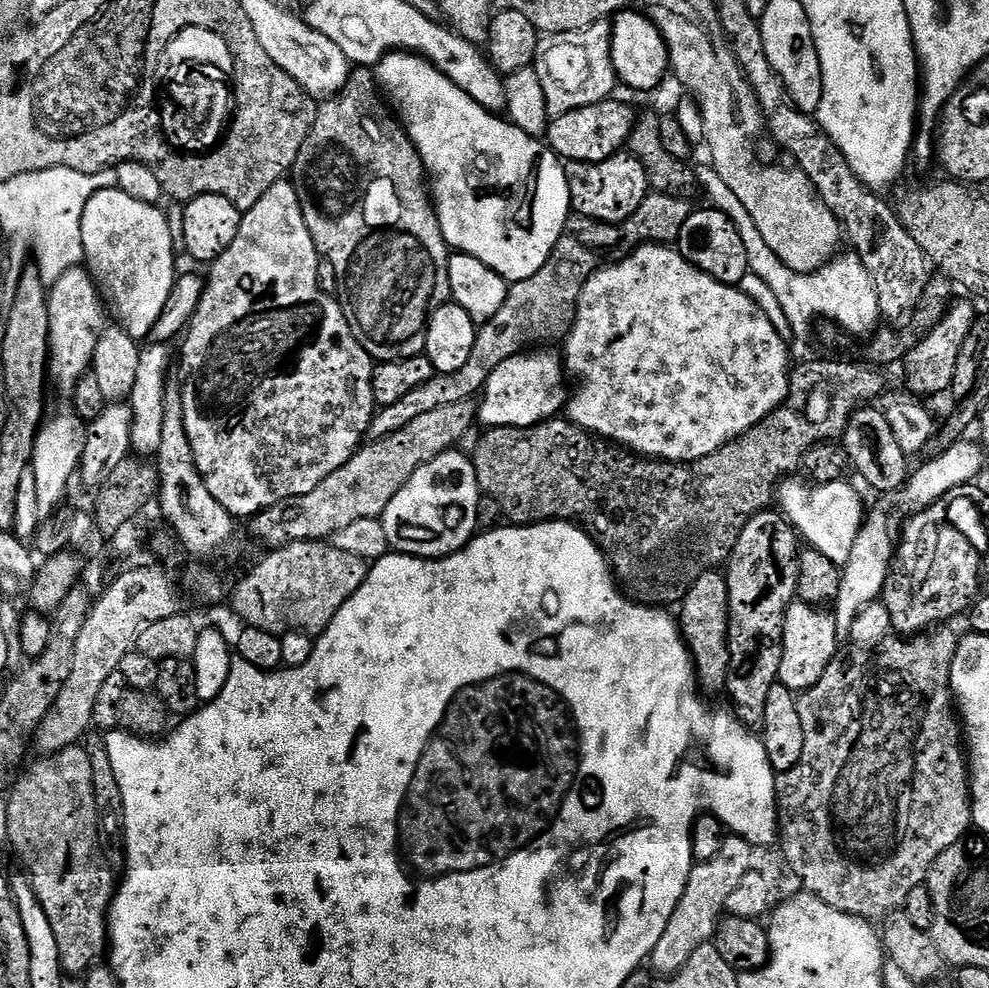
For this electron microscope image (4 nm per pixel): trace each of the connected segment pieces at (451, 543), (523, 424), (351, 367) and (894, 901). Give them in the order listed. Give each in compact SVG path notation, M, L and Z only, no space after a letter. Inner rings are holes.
M460 450L438 454L438 458L426 462L426 466L418 466L418 470L410 474L410 482L406 482L406 486L402 486L398 494L394 494L390 506L386 506L382 519L389 549L406 556L423 556L426 560L459 552L477 535L476 519L480 516L480 500L482 501L480 483L471 459L467 455L463 456Z
M529 350L521 355L510 358L506 362L502 362L502 366L498 366L498 370L494 370L494 374L490 374L490 378L484 383L482 395L478 400L478 420L485 429L490 428L533 428L536 424L543 424L545 420L559 417L565 411L566 401L569 399L569 389L564 389L564 380L566 381L566 368L562 363L559 355L551 356L550 353L544 352L548 350Z
M282 179L270 186L270 190L266 190L266 194L262 194L262 198L254 202L249 212L241 215L240 229L234 242L230 242L228 249L217 260L211 261L209 268L212 269L206 273L204 293L201 294L196 313L193 314L183 337L184 357L180 360L178 376L183 385L181 394L182 406L185 408L186 435L206 489L210 490L232 517L251 518L275 504L281 504L284 500L310 494L310 490L316 489L324 479L330 478L334 470L346 466L346 462L350 462L350 458L360 451L368 436L372 417L378 411L372 389L374 360L352 333L344 317L344 311L340 309L339 299L335 295L327 296L320 289L320 264L322 268L322 257L316 251L314 238L310 238L310 230L306 226L306 218L302 214L302 206L296 193L296 185L291 179Z
M940 626L915 638L889 639L877 649L876 657L868 652L856 652L858 654L853 658L844 661L842 658L835 658L814 686L797 695L797 710L802 726L808 732L820 730L820 740L814 734L808 734L801 761L789 772L779 773L776 777L778 844L779 847L784 847L785 862L804 883L801 884L803 891L812 892L822 898L822 902L826 902L826 906L834 906L834 910L842 910L843 913L873 922L883 921L890 913L901 911L911 892L927 881L928 871L935 860L947 848L952 848L965 839L969 835L968 828L973 827L969 761L962 747L962 724L954 711L952 694L952 663L958 636L948 628L950 627Z

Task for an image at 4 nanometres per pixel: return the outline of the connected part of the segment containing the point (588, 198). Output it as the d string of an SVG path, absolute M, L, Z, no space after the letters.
M617 154L597 164L574 160L565 167L564 173L570 186L572 212L603 224L623 225L650 195L646 170L631 154Z

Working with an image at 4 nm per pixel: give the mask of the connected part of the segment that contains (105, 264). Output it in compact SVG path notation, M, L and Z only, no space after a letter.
M118 187L96 192L82 214L82 246L84 264L89 276L96 282L96 291L100 293L107 311L119 327L130 334L137 342L149 339L155 322L162 317L166 300L178 277L176 270L176 248L172 245L172 228L164 217L162 207L140 202L121 192Z

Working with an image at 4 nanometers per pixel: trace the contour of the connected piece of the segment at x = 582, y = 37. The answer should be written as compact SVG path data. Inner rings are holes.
M607 19L590 25L582 32L557 32L541 39L536 51L535 70L542 78L546 106L553 117L575 108L585 108L609 99L618 88L612 65L612 24Z

